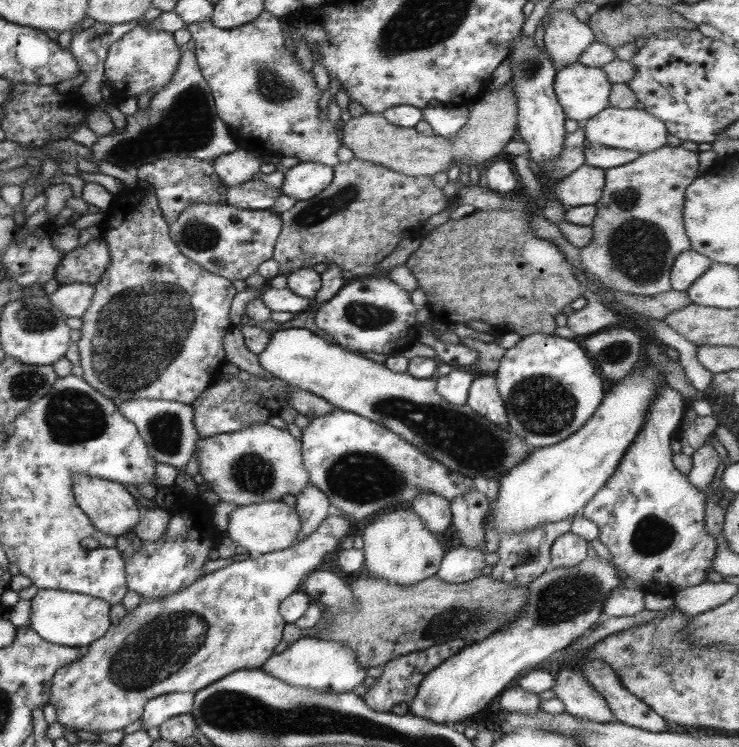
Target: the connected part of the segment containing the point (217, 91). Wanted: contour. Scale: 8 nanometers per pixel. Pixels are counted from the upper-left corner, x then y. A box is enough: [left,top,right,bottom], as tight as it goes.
[185,10,342,167]

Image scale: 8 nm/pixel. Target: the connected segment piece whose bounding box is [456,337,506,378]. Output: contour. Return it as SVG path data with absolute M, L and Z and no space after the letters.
M461 337L456 341L477 352L475 363L465 368L474 378L479 375L493 375L498 368L500 359L506 352L505 349L496 343L486 343L471 337Z

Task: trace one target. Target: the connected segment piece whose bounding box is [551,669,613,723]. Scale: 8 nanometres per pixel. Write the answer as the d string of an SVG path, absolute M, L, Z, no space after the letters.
M559 669L551 690L564 706L569 716L591 722L612 722L613 714L601 695L582 677L581 672Z

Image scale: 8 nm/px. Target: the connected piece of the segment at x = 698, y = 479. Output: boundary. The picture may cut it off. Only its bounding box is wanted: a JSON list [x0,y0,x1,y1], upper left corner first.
[686,439,720,491]

